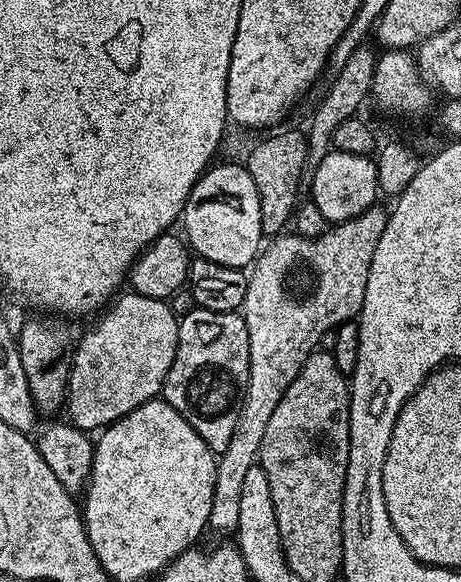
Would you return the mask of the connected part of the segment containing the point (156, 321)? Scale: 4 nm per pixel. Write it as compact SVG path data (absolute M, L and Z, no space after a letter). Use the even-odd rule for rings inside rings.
M132 291L125 292L108 306L104 314L106 317L95 322L72 350L67 390L67 406L69 405L67 417L77 429L100 431L106 425L113 425L120 417L135 411L135 407L160 398L167 375L171 371L171 363L177 350L179 319L171 311L168 300L160 301Z

